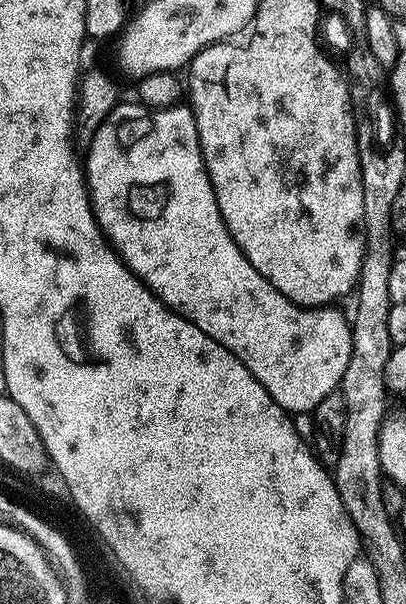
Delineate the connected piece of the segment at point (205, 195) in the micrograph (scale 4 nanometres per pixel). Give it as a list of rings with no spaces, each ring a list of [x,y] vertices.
[[[120,103],[89,138],[85,153],[85,176],[91,209],[112,249],[136,277],[157,294],[168,309],[180,313],[189,323],[201,327],[225,347],[269,391],[288,413],[311,413],[321,399],[340,388],[351,354],[351,327],[335,307],[294,305],[281,295],[245,259],[241,247],[229,235],[217,207],[213,183],[205,171],[199,146],[197,123],[186,104],[150,110],[146,105]]]

